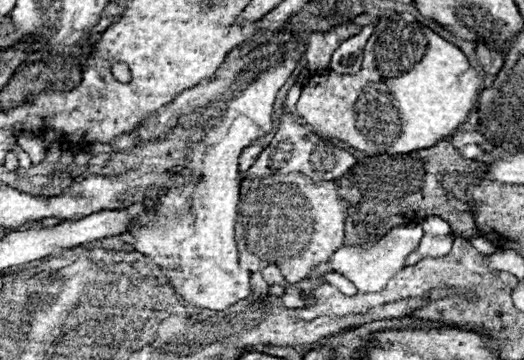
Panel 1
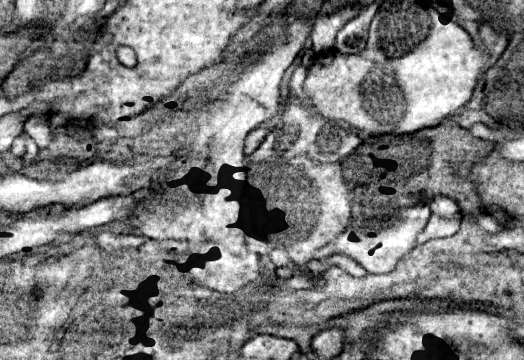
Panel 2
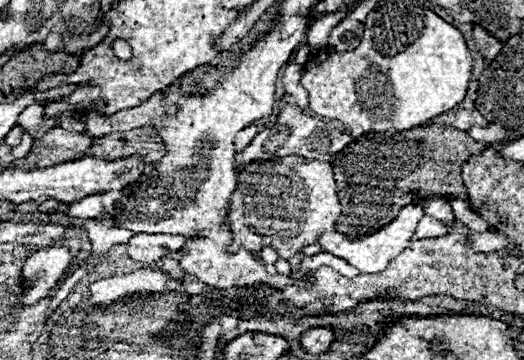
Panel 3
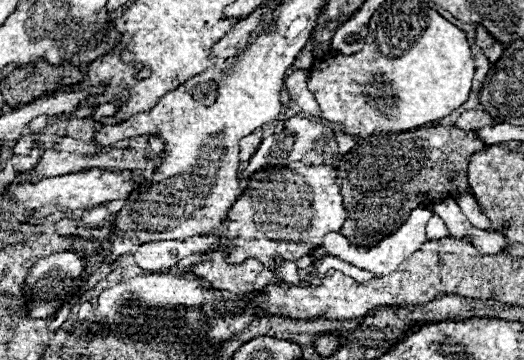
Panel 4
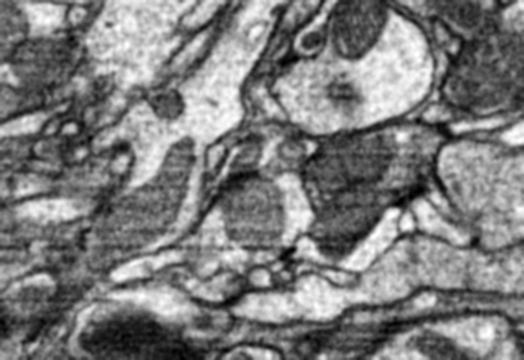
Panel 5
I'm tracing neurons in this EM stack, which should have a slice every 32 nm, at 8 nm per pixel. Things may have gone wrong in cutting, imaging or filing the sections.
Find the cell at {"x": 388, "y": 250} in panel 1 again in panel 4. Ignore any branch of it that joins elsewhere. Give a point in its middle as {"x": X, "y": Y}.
{"x": 382, "y": 260}

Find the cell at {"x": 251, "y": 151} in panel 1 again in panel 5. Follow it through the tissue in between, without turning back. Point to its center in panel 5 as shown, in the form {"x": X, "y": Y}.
{"x": 216, "y": 155}

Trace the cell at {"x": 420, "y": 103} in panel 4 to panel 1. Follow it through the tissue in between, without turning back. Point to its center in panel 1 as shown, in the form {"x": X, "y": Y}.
{"x": 415, "y": 88}

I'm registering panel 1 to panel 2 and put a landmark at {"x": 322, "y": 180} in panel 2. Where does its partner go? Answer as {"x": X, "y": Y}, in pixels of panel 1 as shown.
{"x": 315, "y": 199}

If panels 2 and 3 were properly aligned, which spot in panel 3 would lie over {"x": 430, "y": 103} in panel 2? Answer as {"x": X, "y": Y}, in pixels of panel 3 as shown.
{"x": 424, "y": 102}

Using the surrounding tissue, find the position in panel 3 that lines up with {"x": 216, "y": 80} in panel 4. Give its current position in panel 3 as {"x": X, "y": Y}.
{"x": 210, "y": 75}

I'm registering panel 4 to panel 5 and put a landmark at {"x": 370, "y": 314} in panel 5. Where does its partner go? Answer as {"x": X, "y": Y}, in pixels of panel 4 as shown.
{"x": 392, "y": 315}

